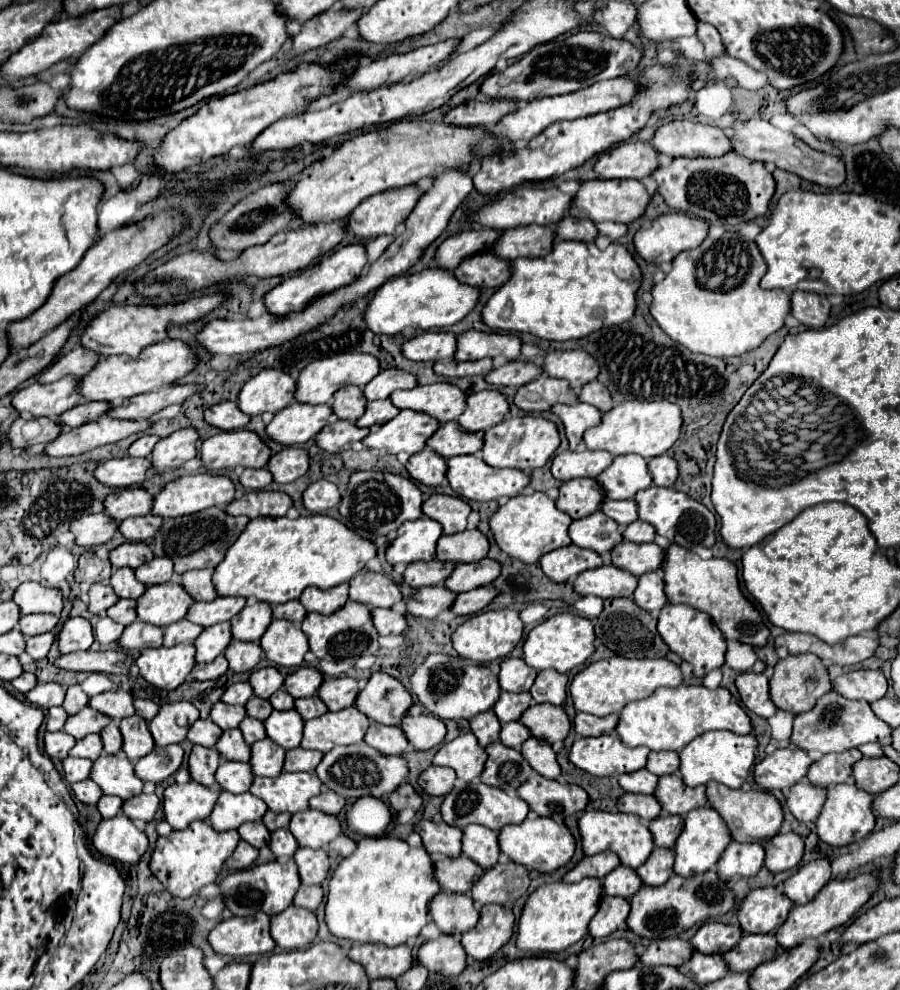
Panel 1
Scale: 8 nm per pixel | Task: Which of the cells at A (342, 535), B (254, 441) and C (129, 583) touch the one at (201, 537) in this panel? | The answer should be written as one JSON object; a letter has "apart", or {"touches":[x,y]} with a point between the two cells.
{"A":{"touches":[224,554]},"B":"apart","C":"apart"}

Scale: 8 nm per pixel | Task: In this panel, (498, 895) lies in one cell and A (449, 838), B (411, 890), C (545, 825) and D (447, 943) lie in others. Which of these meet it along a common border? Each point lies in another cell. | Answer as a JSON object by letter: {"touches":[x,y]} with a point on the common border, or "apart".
{"A":"apart","B":"apart","C":{"touches":[522,865]},"D":"apart"}

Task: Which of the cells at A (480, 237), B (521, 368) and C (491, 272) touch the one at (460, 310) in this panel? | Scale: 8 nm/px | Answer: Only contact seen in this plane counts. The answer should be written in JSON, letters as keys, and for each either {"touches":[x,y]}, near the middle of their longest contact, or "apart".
{"A":{"touches":[442,269]},"B":"apart","C":{"touches":[465,284]}}

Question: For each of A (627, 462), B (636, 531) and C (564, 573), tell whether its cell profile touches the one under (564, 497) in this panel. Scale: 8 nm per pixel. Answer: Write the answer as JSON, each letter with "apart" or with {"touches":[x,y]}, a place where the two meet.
{"A":{"touches":[600,488]},"B":"apart","C":"apart"}

